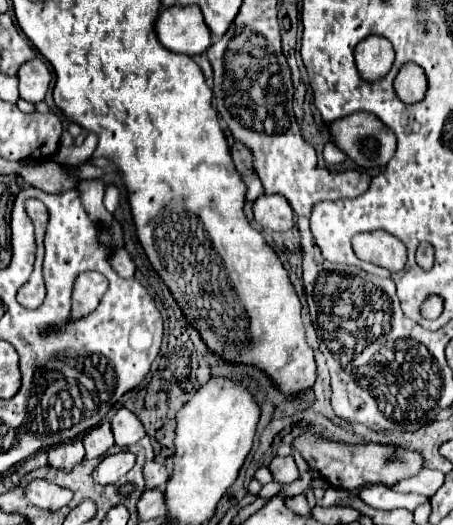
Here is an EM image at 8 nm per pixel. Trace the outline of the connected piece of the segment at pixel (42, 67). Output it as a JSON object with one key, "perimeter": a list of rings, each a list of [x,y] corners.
{"perimeter":[[[36,57],[34,61],[28,61],[26,65],[22,65],[22,69],[18,71],[18,77],[20,77],[20,97],[24,101],[30,101],[30,103],[44,101],[44,95],[52,81],[52,73],[48,63],[42,57]]]}

